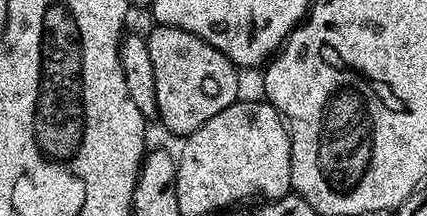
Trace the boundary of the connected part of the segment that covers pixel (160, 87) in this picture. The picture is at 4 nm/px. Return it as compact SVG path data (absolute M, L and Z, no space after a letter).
M160 24L152 27L152 32L146 33L147 45L149 46L149 58L153 62L153 82L155 83L155 93L157 94L157 110L159 111L157 120L161 122L173 135L178 138L186 138L195 132L209 118L221 114L236 100L240 99L239 75L240 69L221 50L209 46L197 34L189 34L180 28L174 28L168 24Z

